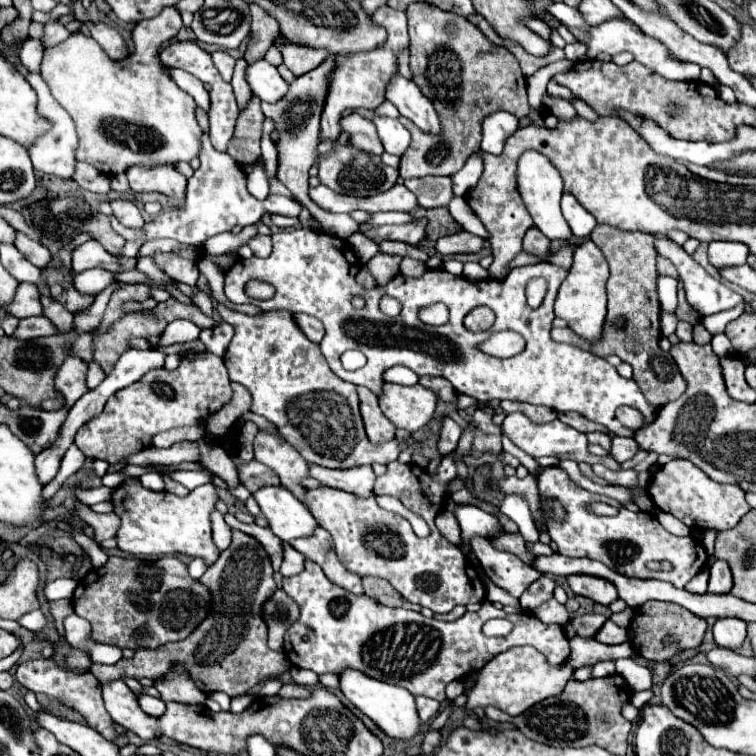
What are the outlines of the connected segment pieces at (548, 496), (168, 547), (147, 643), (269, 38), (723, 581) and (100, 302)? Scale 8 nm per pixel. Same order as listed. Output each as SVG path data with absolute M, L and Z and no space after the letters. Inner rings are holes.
M558 466L538 468L534 478L538 484L540 500L542 502L558 500L562 504L562 508L566 510L566 516L562 520L554 518L550 512L550 522L548 522L548 534L550 534L552 542L556 542L556 546L560 548L562 556L598 560L598 562L606 564L610 570L620 572L624 576L666 580L666 582L672 582L676 588L684 588L694 578L694 574L698 574L704 568L704 564L708 560L704 546L698 540L694 540L692 536L674 536L674 534L666 532L660 526L660 522L656 520L656 516L652 516L648 512L630 512L612 498L598 496L598 494L578 488L570 480L570 476ZM596 500L616 506L618 514L614 518L604 518L604 516L596 516L596 514L588 512L586 504L596 502ZM666 564L670 564L672 568L666 570L664 568Z
M130 480L112 490L114 514L120 516L120 528L116 532L118 548L130 556L148 554L148 556L164 556L164 554L186 554L192 558L202 558L206 566L212 566L220 550L212 540L210 528L210 512L216 508L216 488L214 484L204 484L194 488L188 496L180 498L170 492L150 492L138 480Z
M112 556L106 568L92 568L74 592L74 610L78 616L88 618L92 624L90 638L98 644L114 644L118 648L158 648L164 642L184 640L204 618L204 604L210 608L208 590L188 576L188 566L174 556L160 558L156 562L144 562L140 558L118 558Z
M250 4L252 12L252 36L248 42L248 50L244 52L246 62L254 62L254 58L264 58L264 52L272 46L274 34L278 34L278 22L260 6Z
M714 560L710 566L710 580L708 580L708 592L710 594L728 594L732 586L732 574L726 560Z
M114 282L114 286L108 286L106 290L102 290L102 292L96 296L96 302L94 302L86 312L74 316L74 324L76 324L74 334L90 332L92 328L100 326L100 322L102 322L102 314L104 314L106 306L108 306L108 300L110 300L114 288L116 288L116 282Z

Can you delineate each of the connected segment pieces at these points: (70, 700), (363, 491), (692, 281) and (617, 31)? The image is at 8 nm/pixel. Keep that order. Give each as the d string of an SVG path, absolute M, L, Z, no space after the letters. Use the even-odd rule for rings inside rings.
M30 660L30 662L22 662L16 668L16 680L32 690L32 692L44 692L48 698L56 698L60 702L64 702L66 706L74 708L76 712L80 712L84 716L84 720L88 722L88 726L92 726L96 732L100 732L104 738L108 740L116 740L118 734L112 728L112 718L110 714L106 714L104 708L104 700L102 700L102 686L100 682L94 678L94 674L90 672L72 672L72 670L62 670L58 668L58 664L54 660Z
M308 464L310 468L310 476L316 478L322 484L334 486L338 490L350 490L352 494L358 496L366 496L370 494L372 486L374 486L374 470L370 466L354 466L354 468L346 468L346 470L330 470L330 468L322 468L318 464Z
M656 238L656 250L660 256L670 258L678 268L678 274L684 282L686 298L694 310L702 314L716 314L720 310L728 310L744 302L740 294L736 294L734 290L712 278L676 242L668 238Z
M610 18L610 20L606 20L598 26L592 26L588 30L588 36L590 36L590 40L586 44L588 46L586 58L594 60L602 52L606 52L610 56L620 54L620 52L632 52L638 62L642 62L644 66L650 66L652 70L656 70L658 74L662 74L668 80L678 80L678 82L696 82L696 80L700 80L700 66L696 66L692 62L680 62L680 60L670 58L668 48L658 38L652 38L652 36L644 34L638 26L634 26L626 18Z

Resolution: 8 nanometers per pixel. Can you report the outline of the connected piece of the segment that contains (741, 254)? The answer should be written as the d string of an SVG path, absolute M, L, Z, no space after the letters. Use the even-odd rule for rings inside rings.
M710 242L708 260L714 268L746 264L748 246L742 242Z

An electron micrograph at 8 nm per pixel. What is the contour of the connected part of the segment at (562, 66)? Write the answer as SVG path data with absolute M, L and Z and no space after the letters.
M568 59L556 61L540 68L536 74L528 78L528 102L532 108L538 108L542 104L542 94L546 92L548 80L557 73L564 73L573 68L574 63Z

